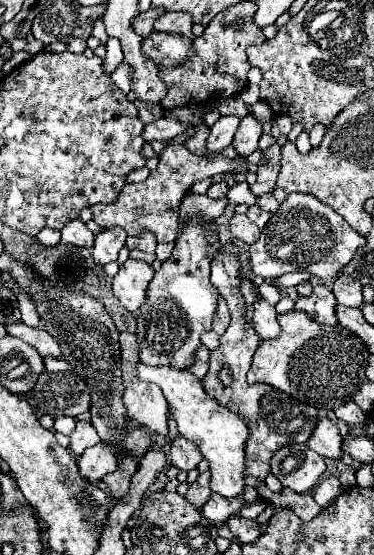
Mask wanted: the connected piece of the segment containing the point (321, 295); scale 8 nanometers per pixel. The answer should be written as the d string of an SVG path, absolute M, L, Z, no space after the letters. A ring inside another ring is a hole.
M315 285L313 293L309 297L299 297L295 301L297 311L305 311L313 321L323 325L337 325L337 319L333 317L333 307L337 305L335 295L331 287L327 285Z

